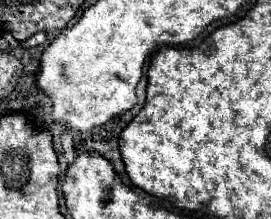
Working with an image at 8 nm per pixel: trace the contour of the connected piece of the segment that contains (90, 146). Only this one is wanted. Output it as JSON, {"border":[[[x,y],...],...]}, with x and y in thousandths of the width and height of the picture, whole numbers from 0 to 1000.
{"border":[[[539,356],[517,365],[517,384],[502,402],[502,429],[509,429],[517,466],[487,502],[472,502],[465,521],[435,530],[428,548],[406,548],[399,566],[384,566],[384,584],[347,584],[339,603],[303,603],[303,612],[280,603],[273,612],[273,667],[280,676],[303,676],[310,694],[362,694],[362,703],[376,703],[384,721],[399,721],[421,749],[421,776],[443,804],[465,804],[465,785],[458,785],[458,749],[450,749],[450,721],[443,721],[443,694],[435,694],[435,621],[443,621],[450,584],[531,484],[531,457],[539,457]]]}

